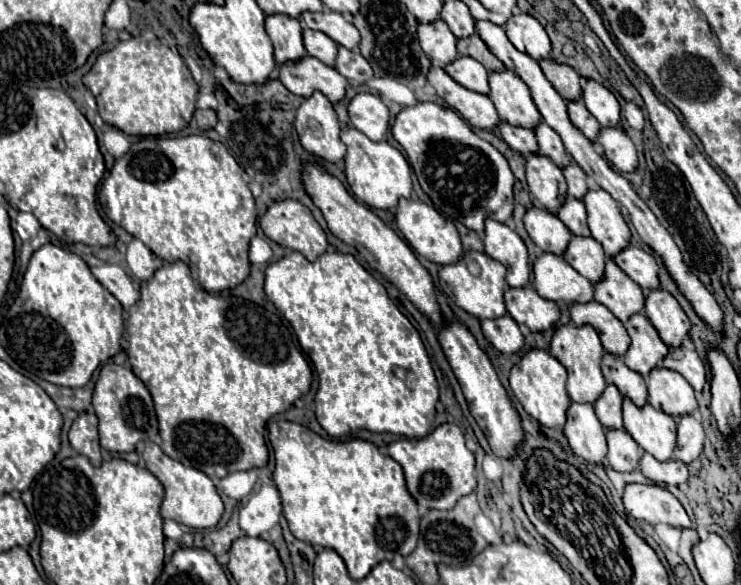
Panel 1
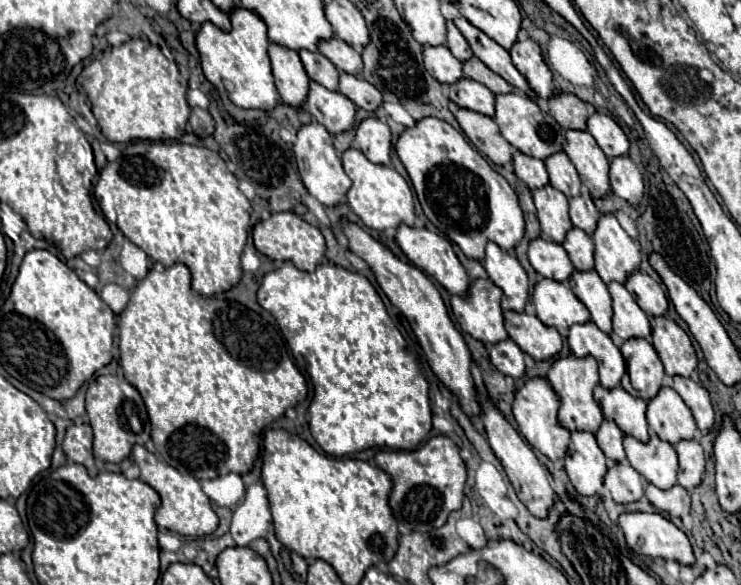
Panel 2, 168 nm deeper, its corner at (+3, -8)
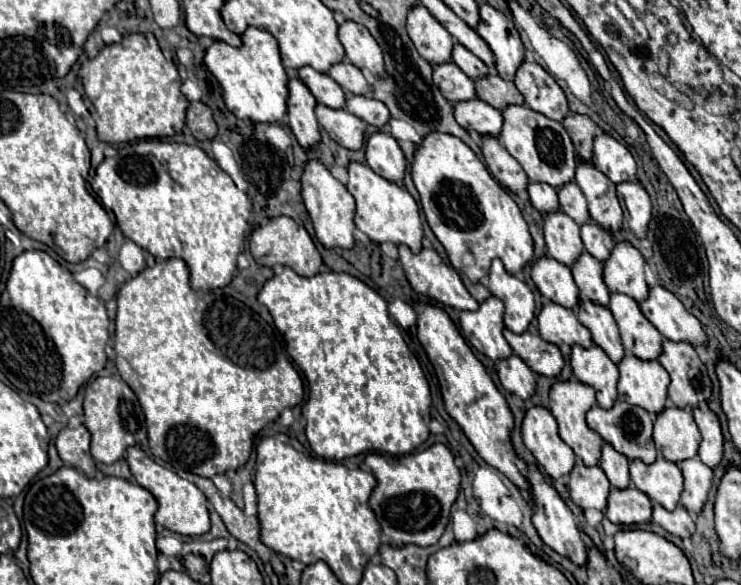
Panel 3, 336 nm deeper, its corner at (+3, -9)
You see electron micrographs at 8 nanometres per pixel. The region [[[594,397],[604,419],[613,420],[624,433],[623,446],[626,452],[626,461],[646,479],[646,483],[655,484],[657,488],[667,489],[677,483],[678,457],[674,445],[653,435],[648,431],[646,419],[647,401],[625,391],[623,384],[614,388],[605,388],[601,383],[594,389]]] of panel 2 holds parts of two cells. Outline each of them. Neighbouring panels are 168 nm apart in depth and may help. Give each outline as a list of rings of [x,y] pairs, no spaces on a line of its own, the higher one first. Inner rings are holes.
[[[598,383],[594,397],[603,411],[604,419],[613,420],[624,435],[631,435],[641,443],[647,442],[650,431],[646,419],[646,400],[630,395],[623,384],[605,388]]]
[[[650,433],[647,442],[624,435],[626,461],[646,479],[646,483],[667,489],[677,483],[678,457],[674,445]]]

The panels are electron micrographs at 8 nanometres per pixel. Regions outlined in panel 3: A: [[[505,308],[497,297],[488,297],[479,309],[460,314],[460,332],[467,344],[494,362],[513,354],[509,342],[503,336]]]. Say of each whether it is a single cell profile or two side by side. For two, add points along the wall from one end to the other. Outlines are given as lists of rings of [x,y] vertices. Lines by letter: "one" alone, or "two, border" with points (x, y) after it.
A: one

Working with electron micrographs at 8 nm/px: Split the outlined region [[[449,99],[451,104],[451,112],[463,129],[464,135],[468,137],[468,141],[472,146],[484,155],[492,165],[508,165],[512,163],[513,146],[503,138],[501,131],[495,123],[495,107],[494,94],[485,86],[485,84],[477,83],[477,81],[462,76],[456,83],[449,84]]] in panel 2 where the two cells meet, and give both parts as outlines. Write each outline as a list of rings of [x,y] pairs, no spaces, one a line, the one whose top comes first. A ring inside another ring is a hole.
[[[462,76],[456,83],[449,84],[449,99],[451,104],[461,108],[468,108],[482,115],[495,117],[494,94],[477,81]]]
[[[456,105],[452,106],[451,112],[468,141],[492,165],[512,163],[514,148],[503,138],[494,118]]]

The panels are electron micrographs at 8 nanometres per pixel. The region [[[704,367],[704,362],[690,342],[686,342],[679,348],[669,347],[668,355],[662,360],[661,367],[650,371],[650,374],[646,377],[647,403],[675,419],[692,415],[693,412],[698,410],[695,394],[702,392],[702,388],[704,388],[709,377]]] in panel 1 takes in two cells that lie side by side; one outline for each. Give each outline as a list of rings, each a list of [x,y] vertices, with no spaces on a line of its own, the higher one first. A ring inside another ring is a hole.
[[[686,342],[679,348],[669,347],[668,355],[662,360],[661,367],[684,376],[695,393],[702,392],[709,377],[704,362],[690,342]]]
[[[656,368],[647,375],[646,383],[647,403],[669,416],[680,419],[698,410],[695,391],[678,372]]]

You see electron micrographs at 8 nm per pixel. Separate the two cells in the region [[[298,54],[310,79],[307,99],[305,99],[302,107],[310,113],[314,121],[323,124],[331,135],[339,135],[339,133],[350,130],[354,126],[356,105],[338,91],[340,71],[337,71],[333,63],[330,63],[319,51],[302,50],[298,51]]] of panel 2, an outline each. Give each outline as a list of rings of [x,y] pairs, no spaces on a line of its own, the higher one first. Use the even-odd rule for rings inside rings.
[[[302,50],[298,51],[298,54],[310,80],[322,84],[329,91],[338,91],[340,71],[337,71],[333,63],[330,63],[319,51]]]
[[[310,80],[307,99],[302,107],[314,121],[323,124],[331,135],[339,135],[354,126],[356,105],[339,91],[329,91]]]

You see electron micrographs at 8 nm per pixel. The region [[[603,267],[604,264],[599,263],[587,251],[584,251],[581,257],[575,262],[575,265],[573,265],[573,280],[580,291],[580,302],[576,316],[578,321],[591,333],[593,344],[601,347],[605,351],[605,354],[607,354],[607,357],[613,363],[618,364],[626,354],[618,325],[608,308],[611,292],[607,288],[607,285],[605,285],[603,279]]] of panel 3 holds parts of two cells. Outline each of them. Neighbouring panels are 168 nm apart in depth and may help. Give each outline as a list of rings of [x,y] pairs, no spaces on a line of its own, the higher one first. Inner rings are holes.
[[[584,251],[573,265],[572,275],[580,291],[580,300],[608,308],[611,292],[603,279],[603,267],[604,264]]]
[[[580,300],[576,316],[591,333],[593,344],[601,347],[613,363],[618,364],[626,356],[618,325],[609,308]]]

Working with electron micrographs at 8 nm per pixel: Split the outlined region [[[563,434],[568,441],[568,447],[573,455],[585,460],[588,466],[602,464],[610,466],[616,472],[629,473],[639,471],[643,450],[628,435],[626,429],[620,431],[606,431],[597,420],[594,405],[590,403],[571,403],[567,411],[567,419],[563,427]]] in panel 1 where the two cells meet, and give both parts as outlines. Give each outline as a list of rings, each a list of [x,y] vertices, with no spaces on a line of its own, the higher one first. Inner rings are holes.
[[[571,403],[563,434],[573,455],[585,460],[588,466],[607,463],[606,429],[597,420],[594,405]]]
[[[626,429],[620,431],[606,431],[607,463],[606,466],[616,472],[629,473],[639,471],[643,450],[628,435]]]

